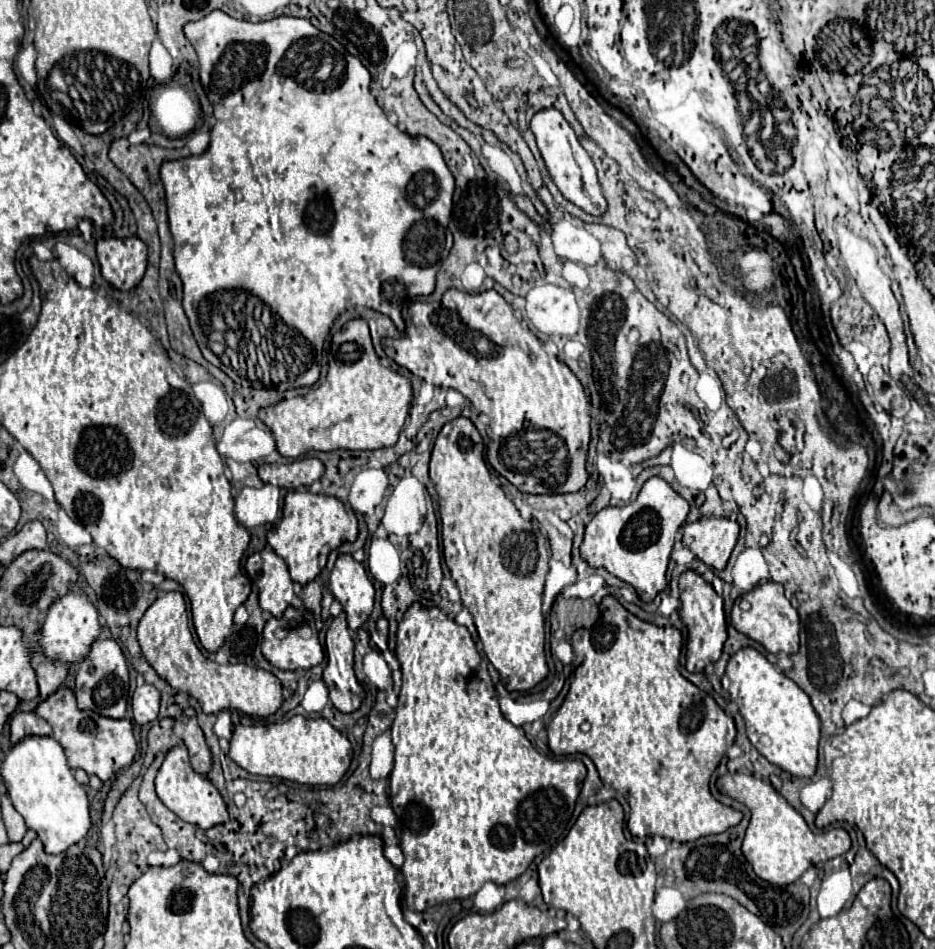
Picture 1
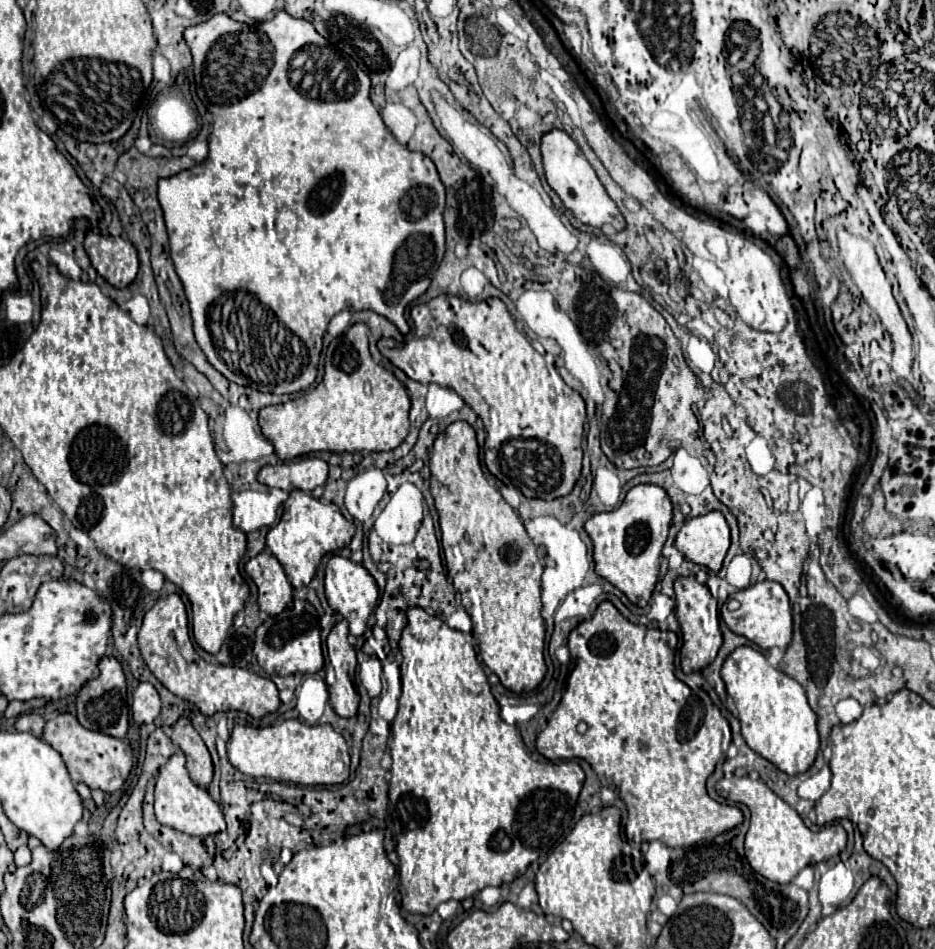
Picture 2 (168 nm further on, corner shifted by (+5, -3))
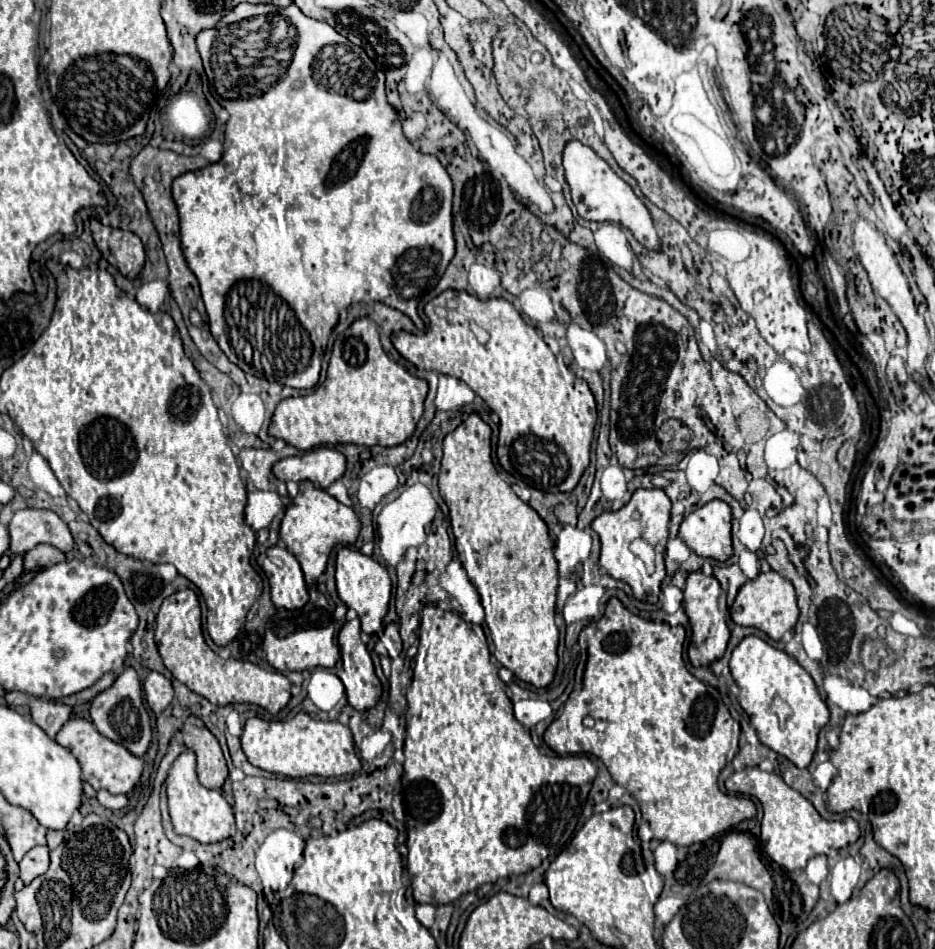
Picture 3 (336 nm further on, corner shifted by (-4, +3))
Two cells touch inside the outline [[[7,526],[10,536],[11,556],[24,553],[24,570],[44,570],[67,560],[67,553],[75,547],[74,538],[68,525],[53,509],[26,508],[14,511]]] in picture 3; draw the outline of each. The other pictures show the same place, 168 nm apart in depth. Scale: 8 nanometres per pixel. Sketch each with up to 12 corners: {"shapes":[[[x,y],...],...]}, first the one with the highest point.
{"shapes":[[[26,508],[7,526],[11,556],[39,544],[75,547],[53,509]],[[48,544],[24,553],[24,570],[44,570],[66,560]]]}

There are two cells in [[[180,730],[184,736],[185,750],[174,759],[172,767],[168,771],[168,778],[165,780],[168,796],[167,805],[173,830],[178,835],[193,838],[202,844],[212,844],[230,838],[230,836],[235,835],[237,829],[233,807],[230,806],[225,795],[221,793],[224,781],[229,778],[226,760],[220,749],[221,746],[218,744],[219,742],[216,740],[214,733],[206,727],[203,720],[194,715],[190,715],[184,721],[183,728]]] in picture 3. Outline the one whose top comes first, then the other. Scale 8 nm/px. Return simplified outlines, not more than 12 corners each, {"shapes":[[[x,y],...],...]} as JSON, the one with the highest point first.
{"shapes":[[[203,720],[184,721],[185,749],[194,751],[202,786],[222,790],[228,767]],[[194,751],[165,785],[173,830],[202,844],[234,836],[233,807],[202,786]]]}

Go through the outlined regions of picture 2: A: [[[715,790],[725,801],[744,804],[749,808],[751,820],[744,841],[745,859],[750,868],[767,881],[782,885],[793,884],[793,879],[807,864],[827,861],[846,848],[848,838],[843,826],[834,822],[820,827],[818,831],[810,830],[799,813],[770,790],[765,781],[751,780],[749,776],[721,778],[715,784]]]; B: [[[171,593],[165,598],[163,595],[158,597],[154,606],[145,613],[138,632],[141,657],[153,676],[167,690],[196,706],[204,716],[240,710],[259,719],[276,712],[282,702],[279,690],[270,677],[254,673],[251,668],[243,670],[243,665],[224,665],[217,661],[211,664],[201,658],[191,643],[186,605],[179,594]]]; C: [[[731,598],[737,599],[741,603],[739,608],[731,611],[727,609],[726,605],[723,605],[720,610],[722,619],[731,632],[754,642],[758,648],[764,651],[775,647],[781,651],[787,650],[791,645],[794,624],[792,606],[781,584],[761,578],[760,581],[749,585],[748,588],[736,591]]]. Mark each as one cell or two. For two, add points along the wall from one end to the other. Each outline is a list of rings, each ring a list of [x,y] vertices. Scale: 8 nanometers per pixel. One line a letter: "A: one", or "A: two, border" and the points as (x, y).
A: one
B: one
C: one

